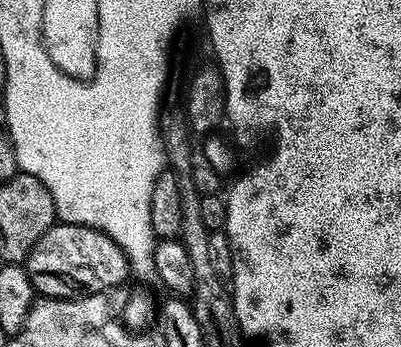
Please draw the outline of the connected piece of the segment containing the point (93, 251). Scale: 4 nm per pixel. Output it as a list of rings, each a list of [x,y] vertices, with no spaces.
[[[60,222],[42,235],[32,245],[26,259],[26,269],[32,278],[32,287],[37,295],[46,298],[74,298],[93,290],[109,290],[115,286],[124,286],[130,278],[128,261],[101,230],[89,226],[75,226],[69,222]]]

